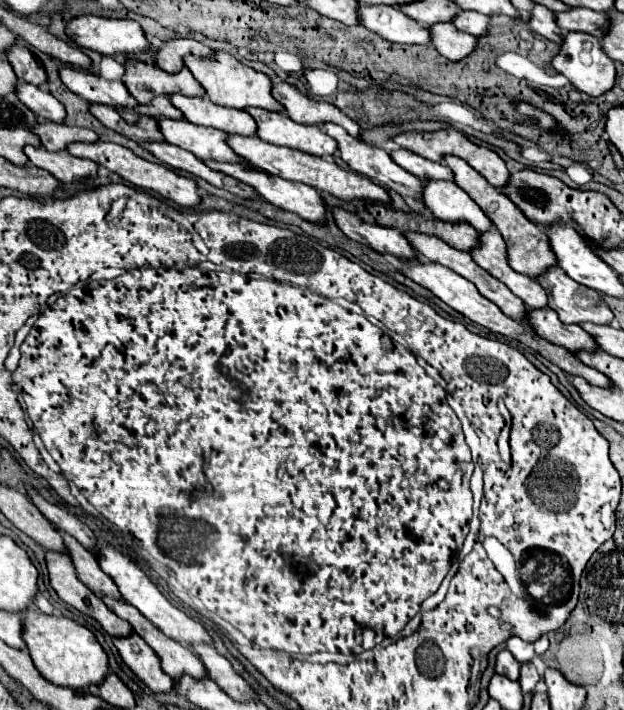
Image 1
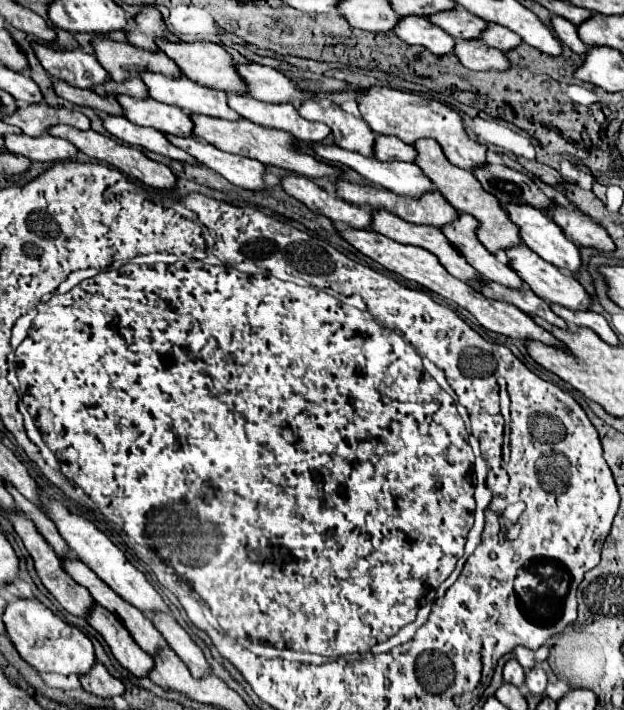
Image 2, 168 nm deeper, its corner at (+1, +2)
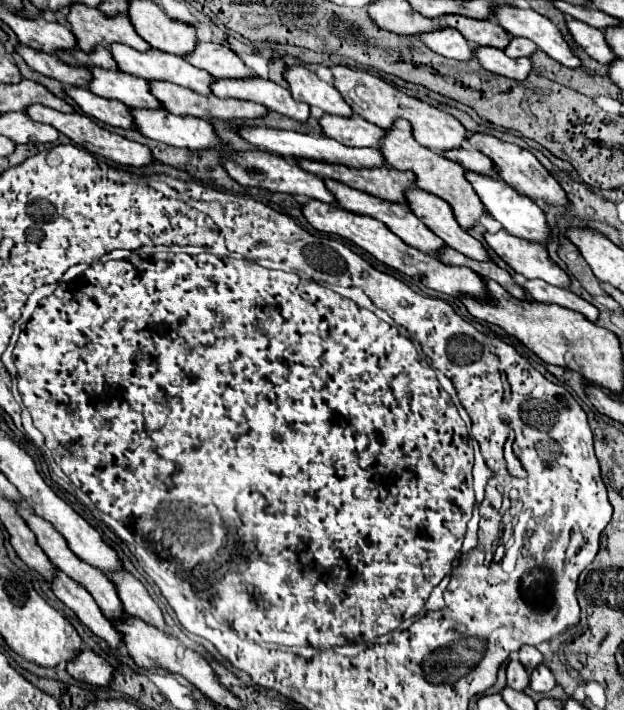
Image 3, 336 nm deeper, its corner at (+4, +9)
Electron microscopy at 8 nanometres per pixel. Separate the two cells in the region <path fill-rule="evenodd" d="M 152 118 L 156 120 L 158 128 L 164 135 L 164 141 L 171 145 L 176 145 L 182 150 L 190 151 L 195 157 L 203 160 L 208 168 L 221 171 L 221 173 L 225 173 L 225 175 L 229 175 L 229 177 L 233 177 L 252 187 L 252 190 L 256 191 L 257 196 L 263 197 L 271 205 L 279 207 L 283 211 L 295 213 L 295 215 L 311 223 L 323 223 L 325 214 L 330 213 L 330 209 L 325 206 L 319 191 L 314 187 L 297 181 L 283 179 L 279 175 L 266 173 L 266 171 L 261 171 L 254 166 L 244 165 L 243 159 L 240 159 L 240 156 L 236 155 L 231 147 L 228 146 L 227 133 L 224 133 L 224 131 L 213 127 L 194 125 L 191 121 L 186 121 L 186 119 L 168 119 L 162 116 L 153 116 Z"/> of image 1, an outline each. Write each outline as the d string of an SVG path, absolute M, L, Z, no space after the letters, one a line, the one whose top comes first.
M153 116L160 128L164 141L176 145L182 150L190 151L200 160L214 160L217 162L240 163L243 159L232 151L227 144L227 133L201 125L194 125L186 119L168 119Z
M203 160L208 168L221 171L229 177L252 187L252 190L256 191L257 196L263 197L266 201L269 201L271 205L283 209L283 211L289 211L295 213L302 219L310 221L311 223L323 223L325 220L325 214L330 213L330 209L325 206L319 191L314 187L310 187L306 184L302 184L297 181L289 181L283 179L279 175L272 175L261 171L254 166L241 165L240 163L228 163L228 162L217 162L214 160Z

